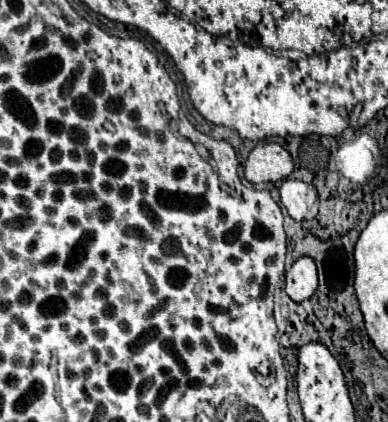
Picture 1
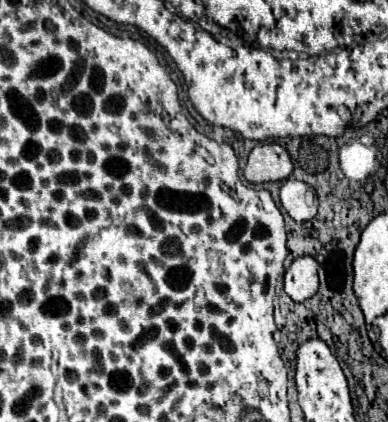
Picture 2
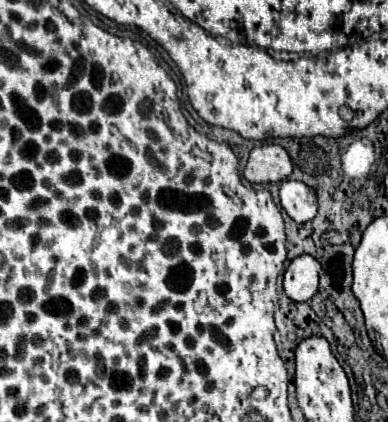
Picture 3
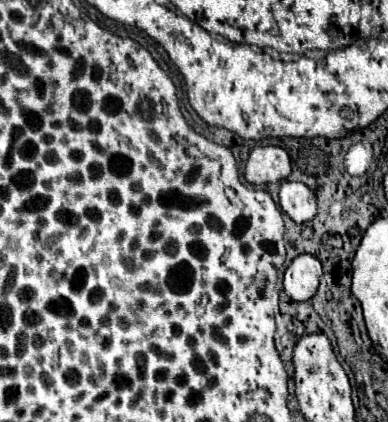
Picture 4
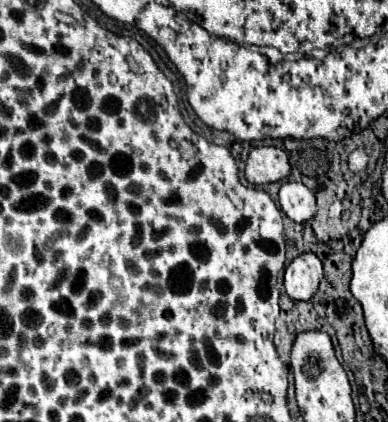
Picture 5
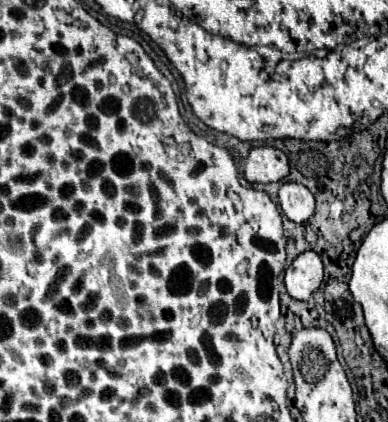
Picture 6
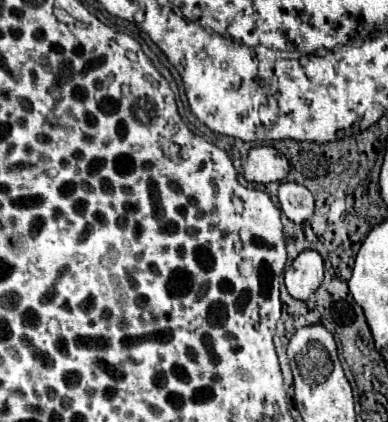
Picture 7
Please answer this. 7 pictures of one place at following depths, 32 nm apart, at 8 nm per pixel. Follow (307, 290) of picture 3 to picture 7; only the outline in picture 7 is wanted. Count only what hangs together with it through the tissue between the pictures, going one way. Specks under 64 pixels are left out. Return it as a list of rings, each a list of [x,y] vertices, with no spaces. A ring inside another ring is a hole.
[[[304,250],[292,266],[286,270],[286,288],[288,294],[296,300],[308,300],[312,292],[322,284],[324,262],[322,256],[314,250]]]

